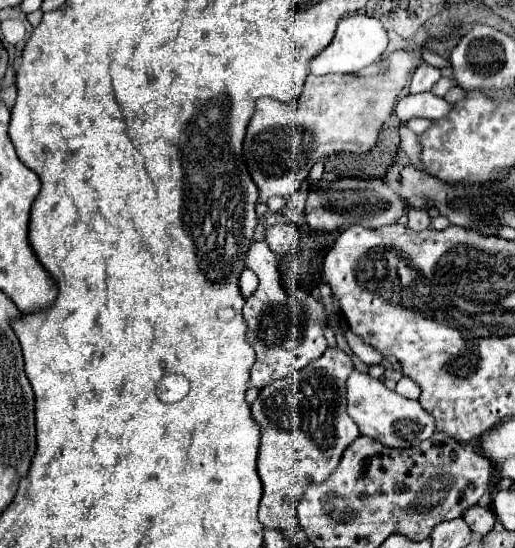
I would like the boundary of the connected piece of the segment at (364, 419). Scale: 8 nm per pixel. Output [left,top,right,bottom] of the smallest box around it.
[347,371,433,447]

